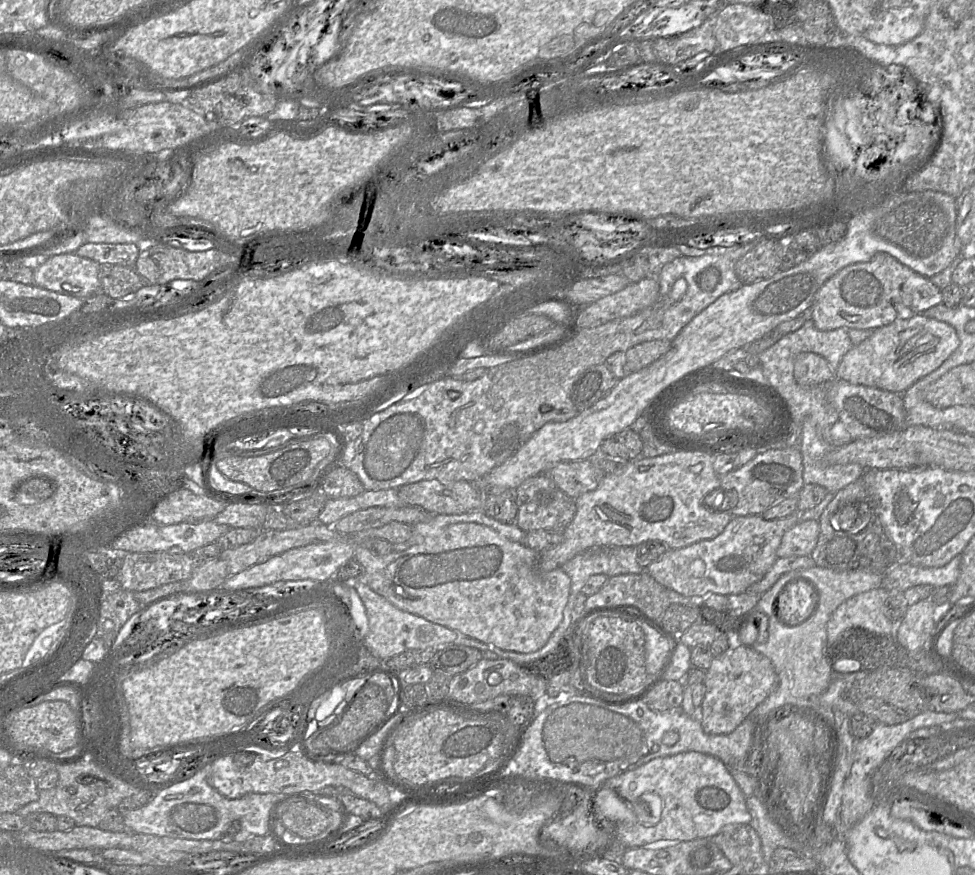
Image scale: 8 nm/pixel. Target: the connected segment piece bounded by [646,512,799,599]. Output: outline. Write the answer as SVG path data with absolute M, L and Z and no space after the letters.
M797 513L765 520L761 515L736 516L717 537L680 549L669 549L646 571L659 584L691 599L705 599L711 593L740 594L759 581L778 559L777 550L787 530L799 523Z

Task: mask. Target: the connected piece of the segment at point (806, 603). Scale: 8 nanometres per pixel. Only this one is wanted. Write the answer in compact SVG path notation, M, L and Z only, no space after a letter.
M803 580L788 582L777 598L778 619L790 626L798 626L807 621L813 609L819 605L818 588Z

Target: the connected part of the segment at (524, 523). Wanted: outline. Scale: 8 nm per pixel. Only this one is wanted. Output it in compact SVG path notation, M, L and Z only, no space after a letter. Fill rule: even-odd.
M547 474L534 476L516 488L516 525L524 532L545 530L563 532L576 514L576 498L560 490Z

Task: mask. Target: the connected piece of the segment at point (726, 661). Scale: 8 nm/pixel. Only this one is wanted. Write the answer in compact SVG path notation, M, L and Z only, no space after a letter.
M740 645L738 647L729 647L728 650L725 651L723 654L715 656L713 658L709 669L706 671L704 685L705 685L705 696L700 707L700 722L702 728L708 734L726 734L736 729L755 710L755 708L770 695L770 693L777 686L777 674L772 662L767 657L758 653L749 646Z

